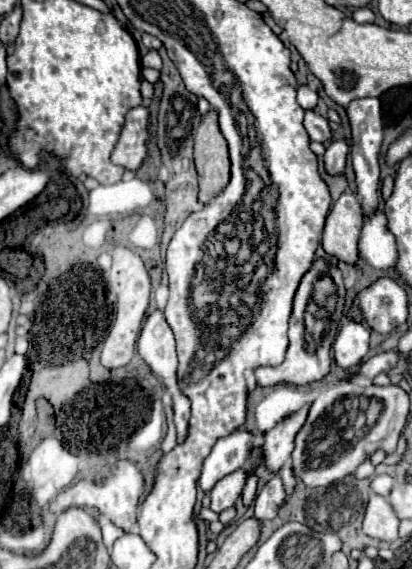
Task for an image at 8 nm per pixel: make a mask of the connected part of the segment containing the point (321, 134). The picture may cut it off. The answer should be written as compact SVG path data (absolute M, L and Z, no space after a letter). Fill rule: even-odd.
M308 110L306 116L304 116L304 128L310 136L310 140L316 140L316 142L330 142L332 140L332 132L330 132L330 126L328 126L328 120L318 116L316 112Z

